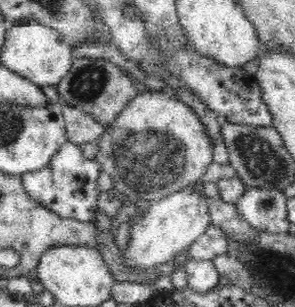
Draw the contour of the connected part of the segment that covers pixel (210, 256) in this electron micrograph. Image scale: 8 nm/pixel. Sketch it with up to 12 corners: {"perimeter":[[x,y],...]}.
{"perimeter":[[210,225],[187,249],[192,260],[228,255],[228,235]]}

